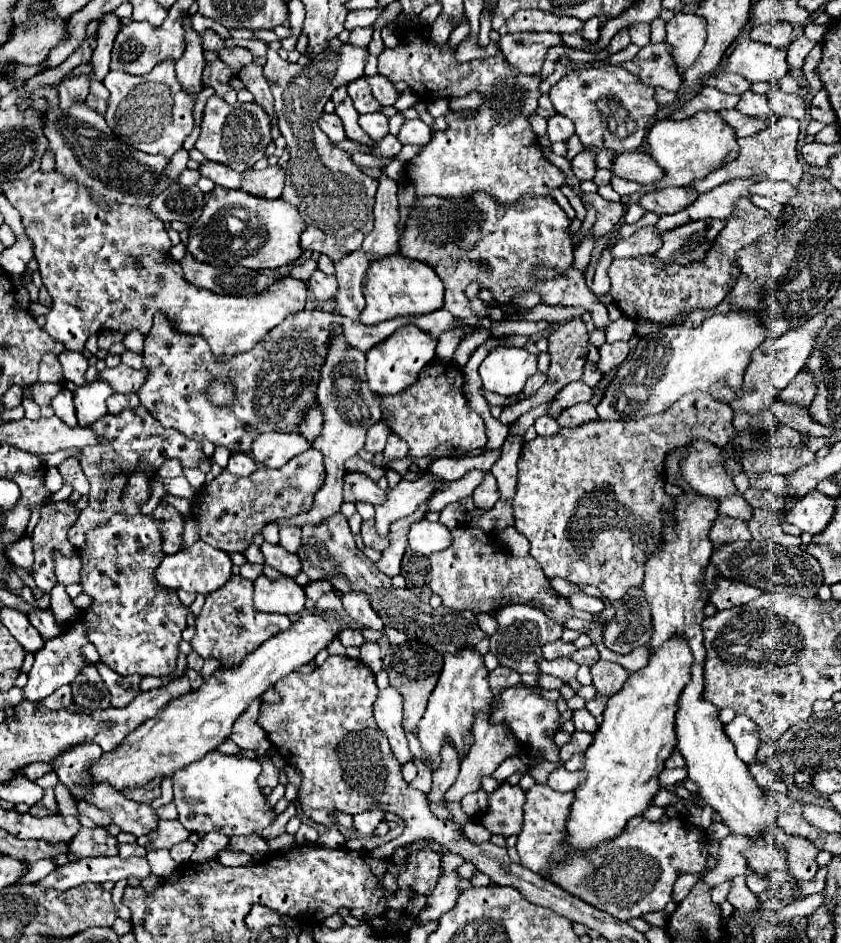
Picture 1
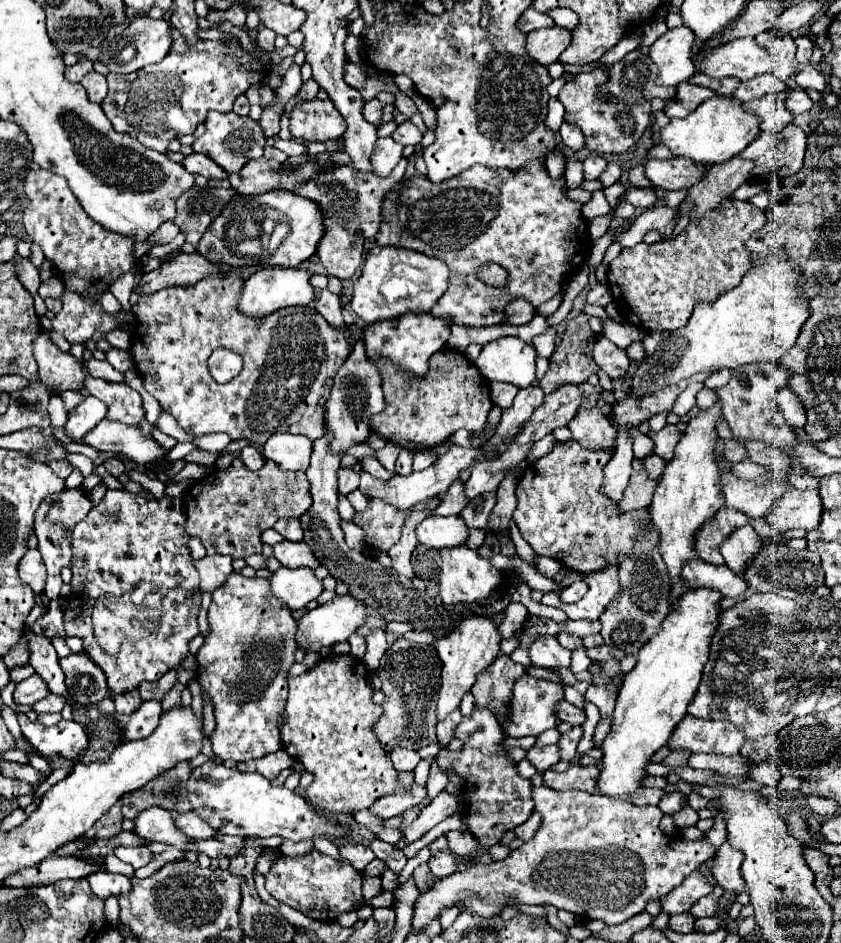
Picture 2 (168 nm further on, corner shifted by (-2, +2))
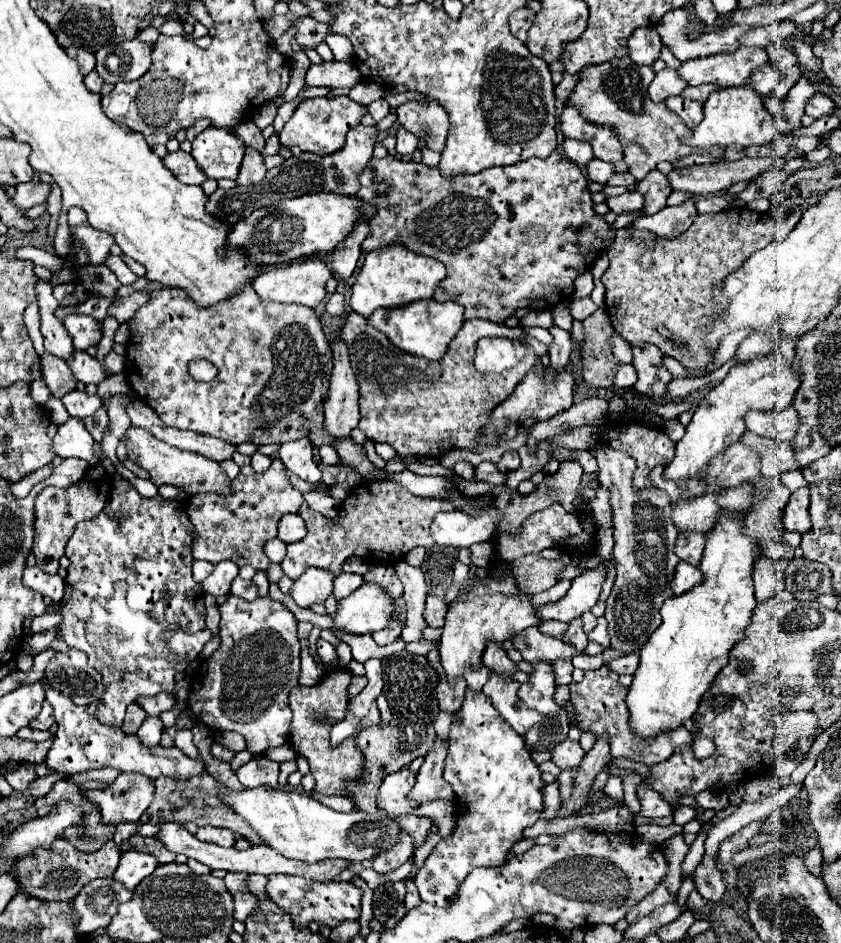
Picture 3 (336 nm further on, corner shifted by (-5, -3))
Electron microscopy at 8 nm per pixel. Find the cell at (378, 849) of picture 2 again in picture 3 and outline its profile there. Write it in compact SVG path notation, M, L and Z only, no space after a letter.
M408 880L408 884L406 884L406 896L404 896L404 906L406 906L406 910L416 908L420 902L422 902L422 900L420 900L420 896L418 896L416 886L412 884L412 880Z

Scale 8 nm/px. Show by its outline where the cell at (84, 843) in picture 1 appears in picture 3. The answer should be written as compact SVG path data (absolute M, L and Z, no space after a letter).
M122 772L106 790L82 790L84 796L100 804L106 824L136 822L150 806L154 796L154 780L138 772Z

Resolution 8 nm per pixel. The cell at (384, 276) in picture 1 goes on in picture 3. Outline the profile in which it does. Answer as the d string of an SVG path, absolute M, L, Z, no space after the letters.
M390 244L380 250L374 250L366 256L362 270L356 276L356 282L352 286L352 298L350 306L354 312L368 318L376 308L396 308L410 304L414 300L432 298L438 282L446 276L446 268L428 256L416 254L408 250L404 244Z

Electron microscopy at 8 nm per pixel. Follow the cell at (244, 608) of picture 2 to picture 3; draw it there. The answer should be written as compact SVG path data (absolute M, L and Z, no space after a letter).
M228 596L220 606L220 646L218 650L202 664L198 678L190 690L188 710L192 716L210 728L212 732L234 730L242 734L248 742L248 750L254 756L260 756L266 748L282 746L288 738L288 726L292 712L288 706L288 694L298 684L300 676L300 642L296 636L296 618L280 602L266 598L256 598L252 602L238 596Z

